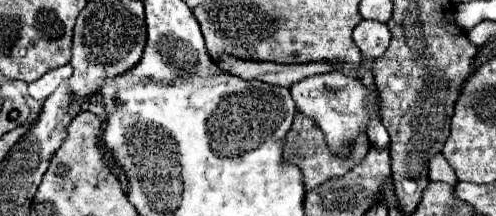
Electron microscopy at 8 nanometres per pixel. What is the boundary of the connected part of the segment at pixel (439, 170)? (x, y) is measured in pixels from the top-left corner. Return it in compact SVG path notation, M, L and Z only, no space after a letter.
M443 154L433 156L433 160L429 162L429 178L431 178L433 182L447 182L447 184L451 184L451 186L457 184L457 176L455 176L455 172L449 168L449 164L447 164L447 160L445 160Z

